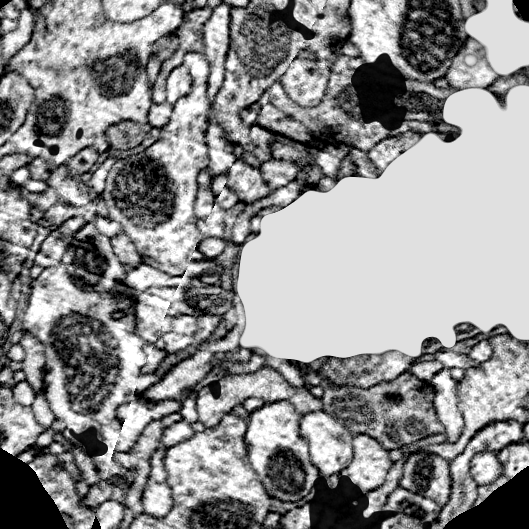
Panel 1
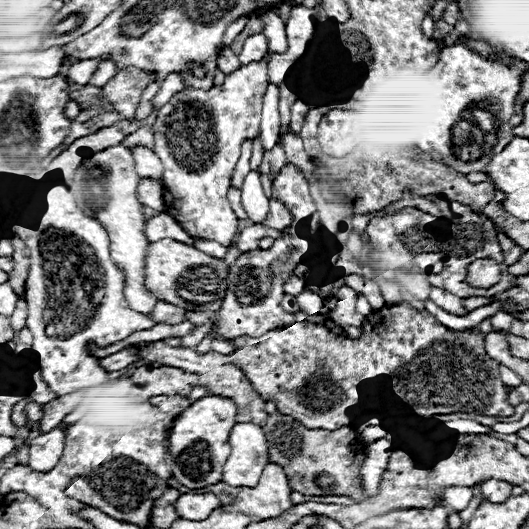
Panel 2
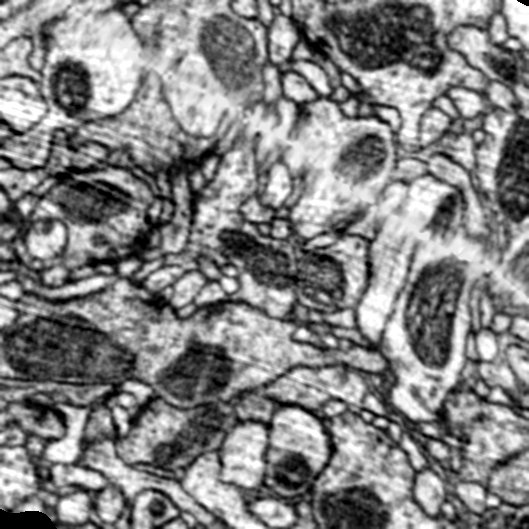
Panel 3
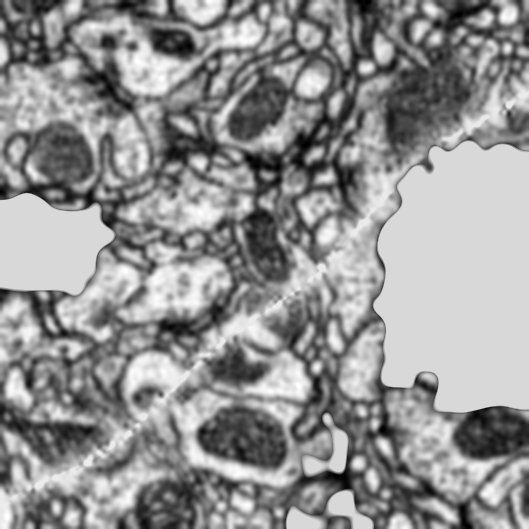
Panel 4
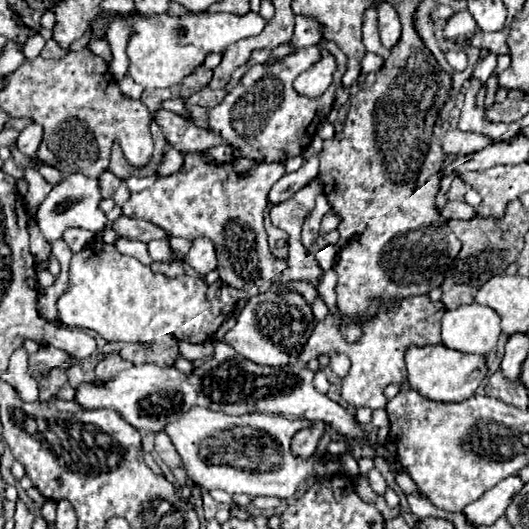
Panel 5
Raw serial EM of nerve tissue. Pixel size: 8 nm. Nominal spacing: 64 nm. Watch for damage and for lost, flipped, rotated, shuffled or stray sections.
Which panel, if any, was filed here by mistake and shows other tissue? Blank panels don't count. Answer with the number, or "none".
none

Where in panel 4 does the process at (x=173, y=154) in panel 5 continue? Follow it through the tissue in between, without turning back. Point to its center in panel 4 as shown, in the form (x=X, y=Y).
(x=173, y=167)

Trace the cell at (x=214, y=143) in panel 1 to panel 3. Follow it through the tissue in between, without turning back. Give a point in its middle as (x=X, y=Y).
(x=288, y=112)

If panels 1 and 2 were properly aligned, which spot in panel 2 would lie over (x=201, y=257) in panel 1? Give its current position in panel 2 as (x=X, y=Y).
(x=202, y=251)

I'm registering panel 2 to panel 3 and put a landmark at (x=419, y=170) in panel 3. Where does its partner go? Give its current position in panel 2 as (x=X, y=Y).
(x=130, y=143)

